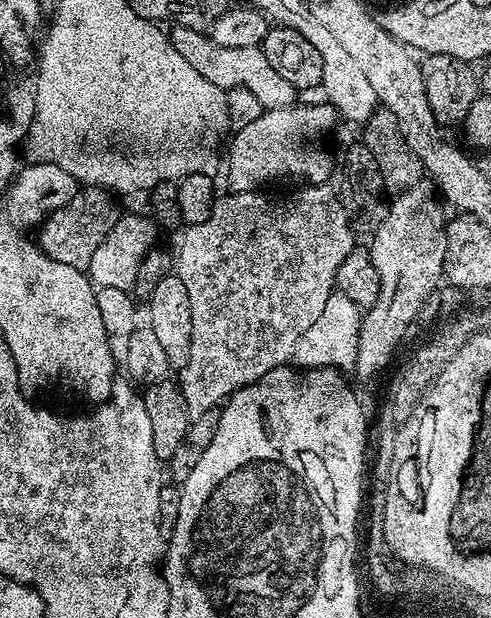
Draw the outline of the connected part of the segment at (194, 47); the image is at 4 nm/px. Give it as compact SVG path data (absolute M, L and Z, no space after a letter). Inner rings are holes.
M172 26L169 31L169 38L177 53L185 59L186 64L197 69L197 73L201 73L201 77L205 77L205 81L209 81L213 86L220 89L243 87L268 111L289 107L296 102L297 88L289 85L283 77L278 76L270 68L259 47L229 49L211 42L206 34L188 27Z

